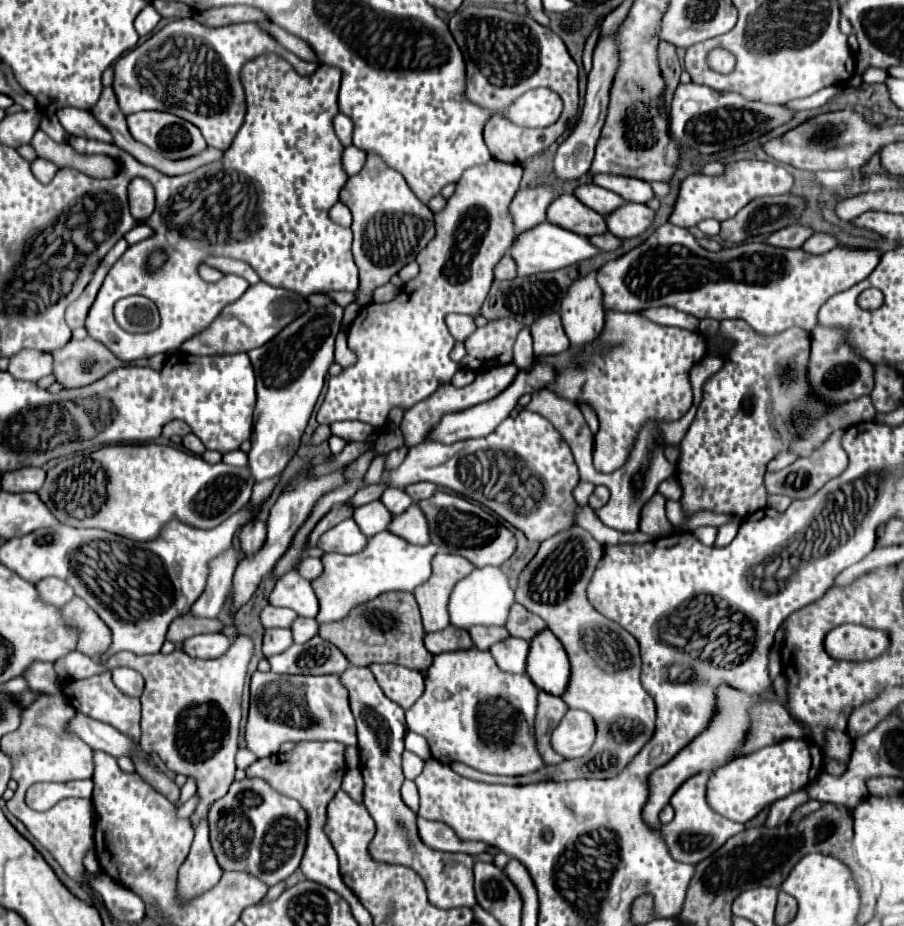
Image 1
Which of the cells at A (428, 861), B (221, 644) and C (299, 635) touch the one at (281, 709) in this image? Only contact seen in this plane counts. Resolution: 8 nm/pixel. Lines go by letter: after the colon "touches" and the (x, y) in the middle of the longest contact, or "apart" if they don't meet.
A: touches (350, 708)
B: apart
C: apart

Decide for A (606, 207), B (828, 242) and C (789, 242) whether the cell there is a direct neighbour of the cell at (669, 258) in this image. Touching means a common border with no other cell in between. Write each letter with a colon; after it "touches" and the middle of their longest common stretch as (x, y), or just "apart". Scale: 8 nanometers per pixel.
A: apart
B: touches (817, 254)
C: touches (781, 247)

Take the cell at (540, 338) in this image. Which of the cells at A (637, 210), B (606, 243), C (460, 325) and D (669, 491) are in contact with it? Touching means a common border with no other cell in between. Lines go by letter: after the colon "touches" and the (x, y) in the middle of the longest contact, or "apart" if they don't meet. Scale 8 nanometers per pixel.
A: apart
B: apart
C: apart
D: apart

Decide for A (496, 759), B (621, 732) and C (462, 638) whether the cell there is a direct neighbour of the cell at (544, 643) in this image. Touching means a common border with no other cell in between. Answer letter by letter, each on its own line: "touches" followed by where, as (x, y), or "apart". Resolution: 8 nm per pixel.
A: touches (532, 681)
B: touches (566, 655)
C: apart

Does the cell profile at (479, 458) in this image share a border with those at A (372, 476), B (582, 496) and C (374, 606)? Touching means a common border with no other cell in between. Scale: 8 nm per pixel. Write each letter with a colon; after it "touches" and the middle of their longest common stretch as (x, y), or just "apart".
A: touches (381, 475)
B: touches (572, 494)
C: apart

